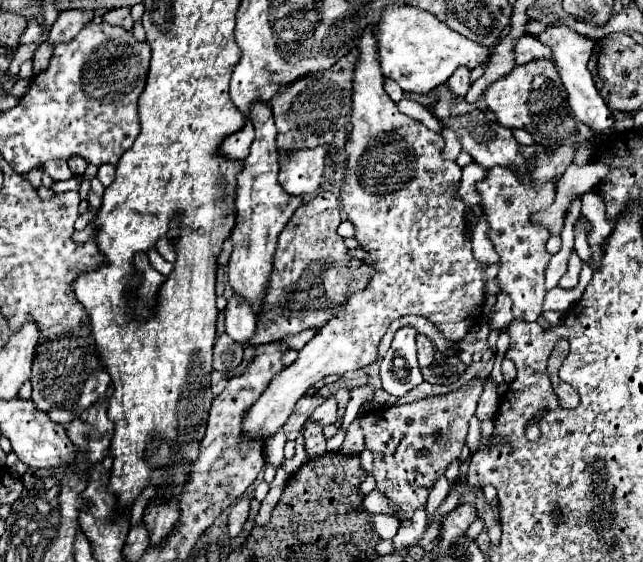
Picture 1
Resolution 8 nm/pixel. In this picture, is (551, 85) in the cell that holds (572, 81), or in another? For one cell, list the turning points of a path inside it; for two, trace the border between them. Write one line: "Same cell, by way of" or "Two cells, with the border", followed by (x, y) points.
Two cells, with the border (552, 60), (567, 92), (568, 104), (574, 118), (579, 120), (580, 124), (588, 126), (595, 137)

